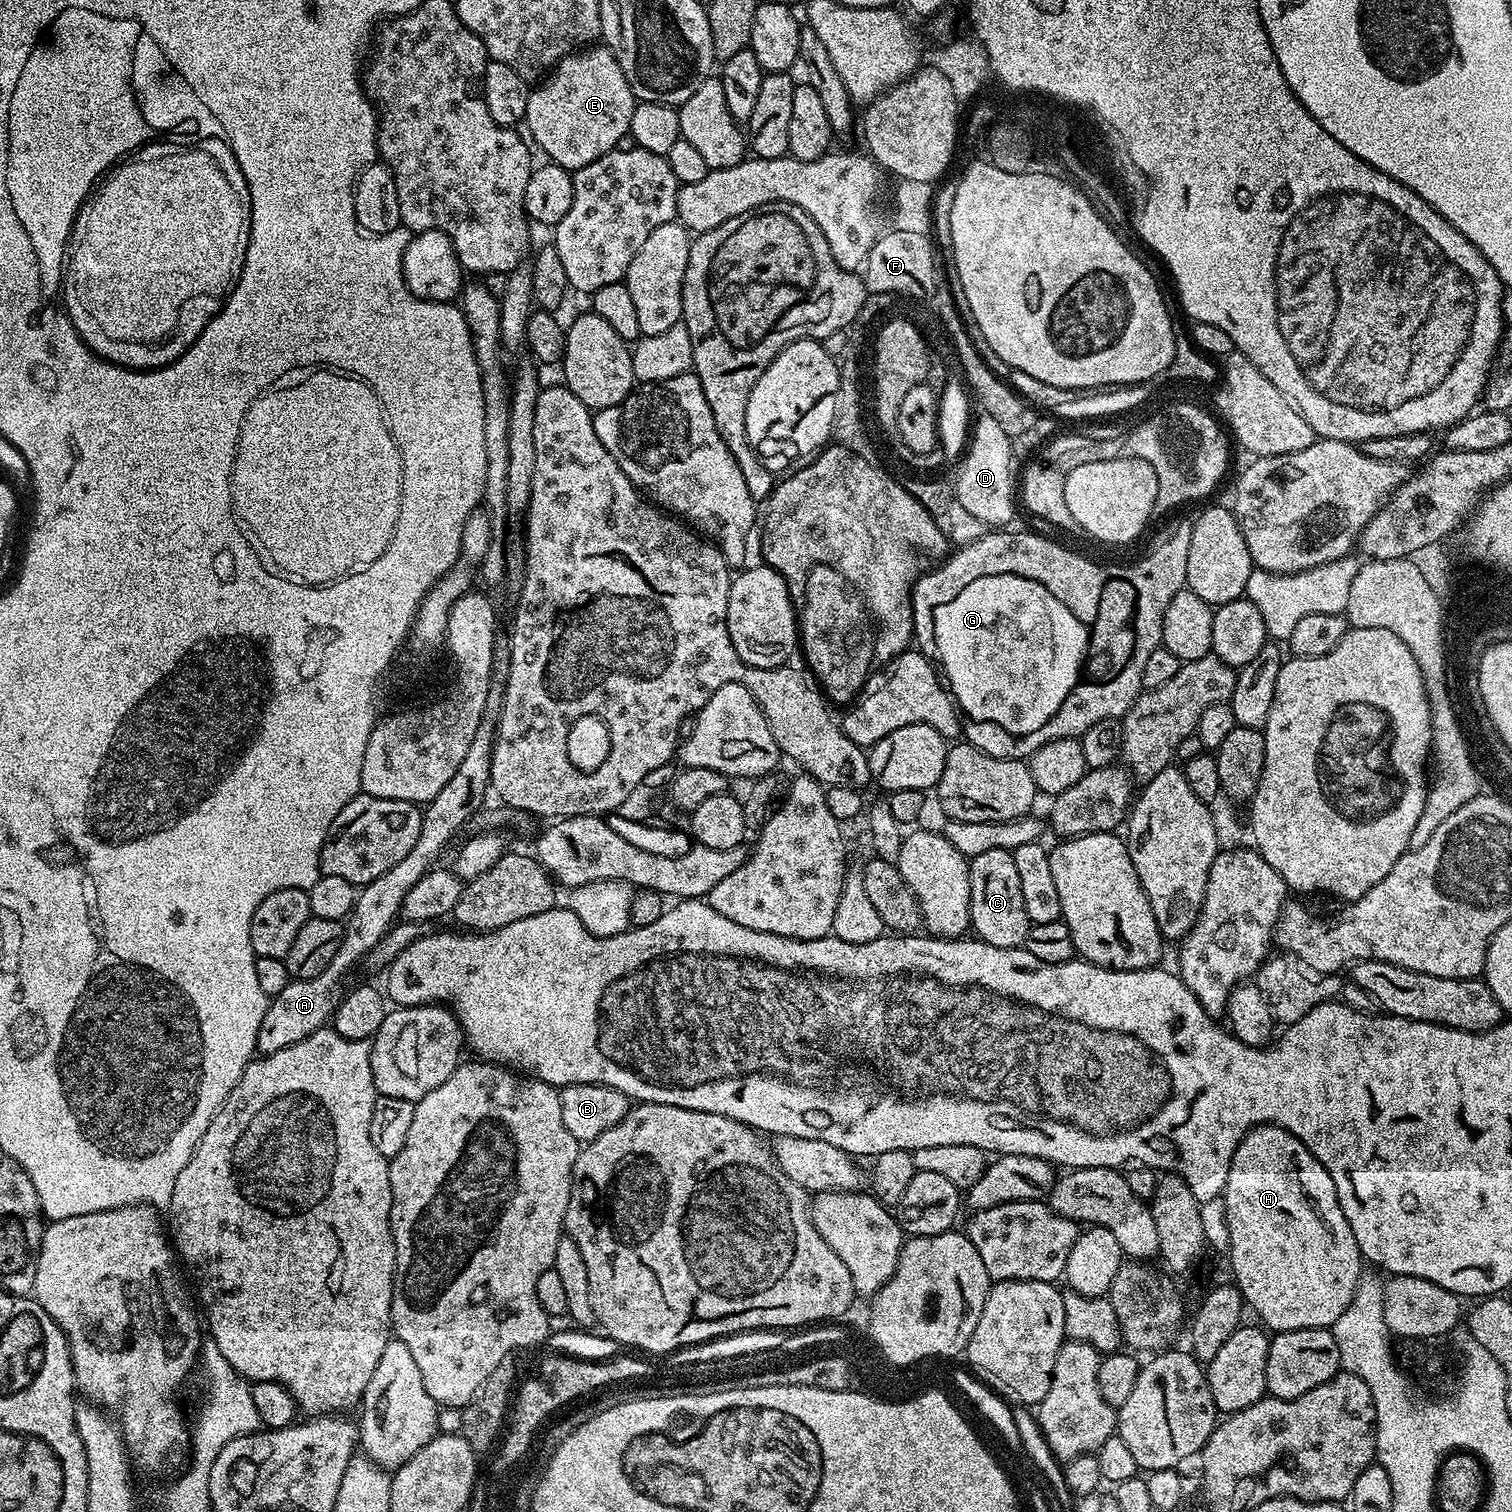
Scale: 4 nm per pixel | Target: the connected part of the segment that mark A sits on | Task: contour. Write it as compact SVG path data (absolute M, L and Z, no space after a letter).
M493 682L488 688L486 698L487 718L480 723L478 731L470 742L470 750L466 753L466 759L462 766L458 766L458 771L454 773L454 778L446 782L445 788L431 800L423 809L422 834L418 834L418 842L414 842L414 850L398 862L398 866L390 866L386 874L374 878L374 882L363 885L355 897L355 904L343 921L344 937L338 946L338 954L318 974L309 980L289 979L286 990L282 994L271 997L268 1002L268 1009L262 1018L262 1026L258 1030L256 1039L257 1053L269 1056L302 1038L306 1038L312 1032L317 1032L319 1028L325 1027L331 1021L336 1005L340 1003L342 987L340 983L344 980L344 975L363 961L382 942L382 938L397 923L400 916L400 907L410 894L410 889L418 878L422 878L427 872L432 871L436 860L444 852L444 847L463 830L464 826L475 817L476 813L485 807L484 795L490 792L490 762L492 761L492 747L496 741L496 726L500 719L500 707L504 705L504 685L500 682Z

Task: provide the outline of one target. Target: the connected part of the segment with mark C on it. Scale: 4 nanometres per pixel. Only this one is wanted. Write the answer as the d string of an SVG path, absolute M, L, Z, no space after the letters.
M986 850L983 854L971 857L968 869L971 931L990 946L1021 947L1028 937L1030 925L1026 906L1022 903L1022 885L1018 879L1018 870L1014 866L1012 853L1006 850Z

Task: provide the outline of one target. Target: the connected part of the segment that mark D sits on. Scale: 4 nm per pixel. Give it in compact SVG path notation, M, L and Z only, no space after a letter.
M976 418L971 425L966 451L958 464L960 473L954 476L955 503L963 506L969 514L974 514L974 518L982 518L986 526L1011 525L1008 523L1016 516L1016 504L1018 508L1018 488L1014 480L1012 484L1012 464L1012 438L994 418Z

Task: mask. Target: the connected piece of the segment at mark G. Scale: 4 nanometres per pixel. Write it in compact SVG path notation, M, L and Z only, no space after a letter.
M990 574L986 578L974 578L970 586L955 589L940 602L945 604L937 603L933 607L930 631L936 643L935 659L957 709L967 719L969 716L980 724L993 724L1012 736L1043 733L1050 722L1054 700L1052 678L1044 680L1044 676L1081 679L1090 644L1082 644L1080 621L1070 614L1066 606L1062 606L1062 602L1048 604L1046 608L1046 600L1054 602L1054 596L1046 594L1046 588L1038 581L1012 574Z

